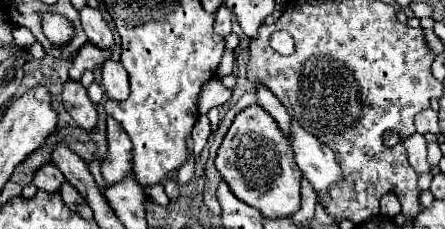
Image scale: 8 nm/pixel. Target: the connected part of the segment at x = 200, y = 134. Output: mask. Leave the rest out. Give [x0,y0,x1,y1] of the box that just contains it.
[191,115,211,155]

